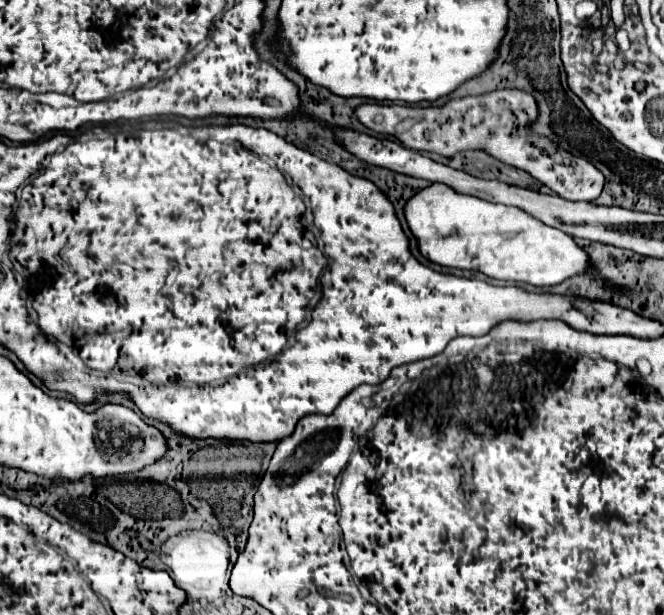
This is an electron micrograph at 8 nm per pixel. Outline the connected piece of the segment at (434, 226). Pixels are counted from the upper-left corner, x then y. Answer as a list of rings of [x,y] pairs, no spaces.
[[[431,184],[425,190],[417,192],[405,204],[405,216],[411,232],[419,240],[419,250],[425,258],[445,268],[463,268],[463,270],[479,270],[491,278],[505,282],[525,282],[533,286],[553,286],[583,272],[589,266],[589,256],[575,244],[575,240],[563,234],[557,228],[551,228],[533,216],[525,214],[519,208],[491,204],[487,200],[459,194],[445,184]]]

